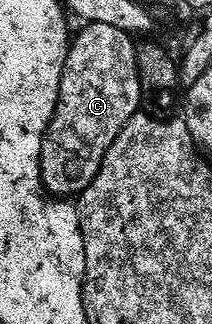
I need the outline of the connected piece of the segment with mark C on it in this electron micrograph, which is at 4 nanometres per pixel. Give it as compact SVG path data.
M88 22L70 43L66 64L63 66L58 104L51 121L52 132L44 139L42 152L42 180L44 191L52 197L75 198L91 186L100 171L109 148L116 142L125 124L142 107L140 78L137 72L135 47L132 35L112 25Z

